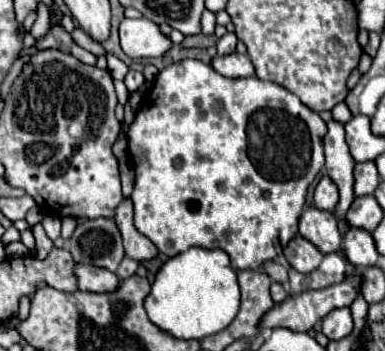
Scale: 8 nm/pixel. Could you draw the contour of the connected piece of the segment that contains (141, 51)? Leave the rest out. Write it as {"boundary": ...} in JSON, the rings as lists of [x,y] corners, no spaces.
{"boundary":[[[126,17],[120,23],[120,45],[122,51],[132,59],[162,57],[166,51],[172,49],[170,37],[164,35],[160,27],[146,17],[138,17],[138,19]]]}

